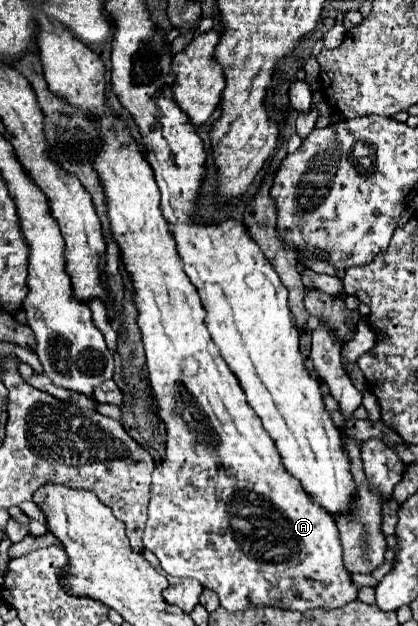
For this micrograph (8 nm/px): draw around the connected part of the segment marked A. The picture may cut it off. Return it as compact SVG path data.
M38 18L38 46L48 88L64 96L70 104L96 116L104 148L96 156L96 172L104 184L108 218L114 240L120 246L124 266L132 276L134 302L138 308L138 326L146 350L146 366L150 386L158 404L158 416L166 426L166 458L154 468L150 484L148 522L144 530L144 548L152 550L160 566L170 576L194 578L204 588L218 594L220 606L226 610L248 610L260 606L278 606L290 610L340 608L356 600L350 574L342 564L342 546L338 540L336 520L308 498L302 484L284 468L276 444L248 404L240 382L226 366L220 350L210 338L204 324L204 306L194 284L184 272L184 264L176 252L168 222L160 210L160 190L154 180L152 166L138 152L128 130L118 122L114 112L106 108L104 98L104 64L96 52L74 38L60 24Z

